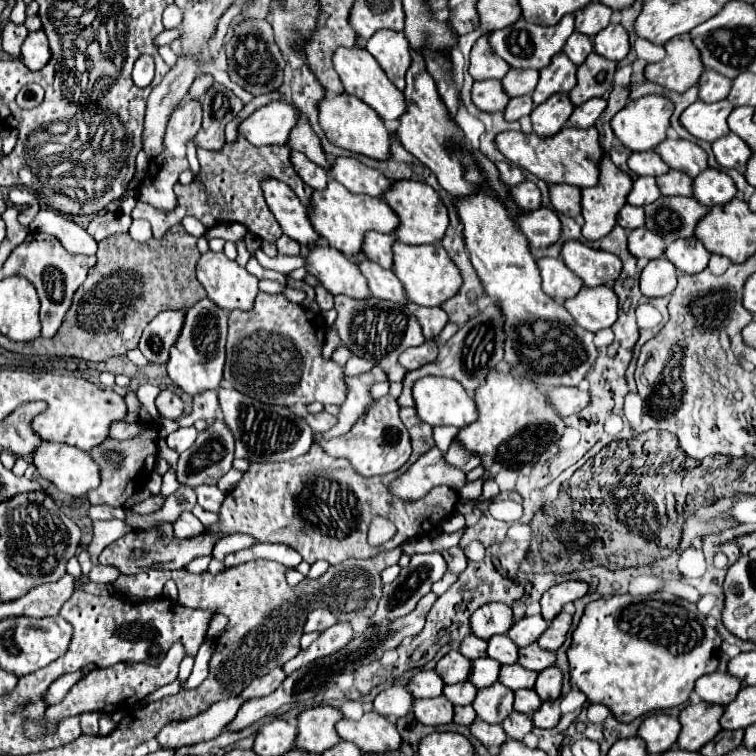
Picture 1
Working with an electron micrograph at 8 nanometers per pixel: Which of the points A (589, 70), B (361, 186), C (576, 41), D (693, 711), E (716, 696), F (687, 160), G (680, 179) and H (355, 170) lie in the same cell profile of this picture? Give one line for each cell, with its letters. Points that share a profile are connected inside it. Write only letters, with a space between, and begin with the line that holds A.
A
B H
C
D
E
F
G

